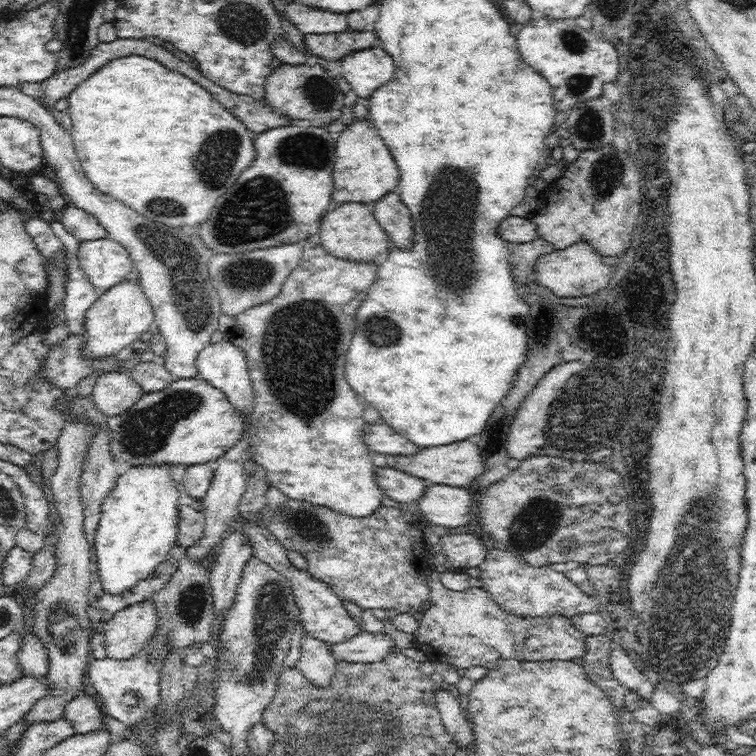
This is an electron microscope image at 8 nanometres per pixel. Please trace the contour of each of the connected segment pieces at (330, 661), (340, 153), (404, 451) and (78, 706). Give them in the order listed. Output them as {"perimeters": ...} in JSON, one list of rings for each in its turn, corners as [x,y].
{"perimeters":[[[[303,632],[301,656],[297,669],[320,687],[327,687],[335,675],[337,660],[328,643],[314,638],[312,633]]],[[[356,120],[336,136],[333,162],[332,205],[343,202],[362,202],[373,205],[382,196],[396,190],[399,168],[378,129],[369,120]]],[[[385,422],[366,424],[364,426],[364,444],[372,453],[408,455],[416,454],[422,447],[410,442]]],[[[82,693],[66,703],[63,717],[69,720],[75,734],[86,734],[103,728],[103,711],[94,697]]]]}

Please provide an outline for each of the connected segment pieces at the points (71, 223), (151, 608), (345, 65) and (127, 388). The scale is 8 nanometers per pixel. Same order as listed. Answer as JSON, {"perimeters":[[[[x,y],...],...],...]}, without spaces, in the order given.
{"perimeters":[[[[68,205],[58,220],[79,241],[91,241],[107,236],[107,232],[95,216],[74,205]]],[[[146,600],[124,610],[104,623],[102,633],[108,657],[126,660],[143,652],[155,638],[158,612],[154,600]]],[[[381,45],[348,54],[341,61],[341,75],[359,98],[370,98],[374,90],[392,78],[396,70],[392,58]]],[[[123,370],[102,373],[91,393],[97,410],[107,417],[128,410],[143,394],[141,386]]]]}

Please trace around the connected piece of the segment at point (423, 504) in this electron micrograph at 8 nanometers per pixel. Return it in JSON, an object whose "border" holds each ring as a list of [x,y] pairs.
{"border":[[[446,484],[431,485],[422,496],[418,513],[426,524],[451,528],[464,527],[472,512],[476,512],[470,488],[449,486]]]}

